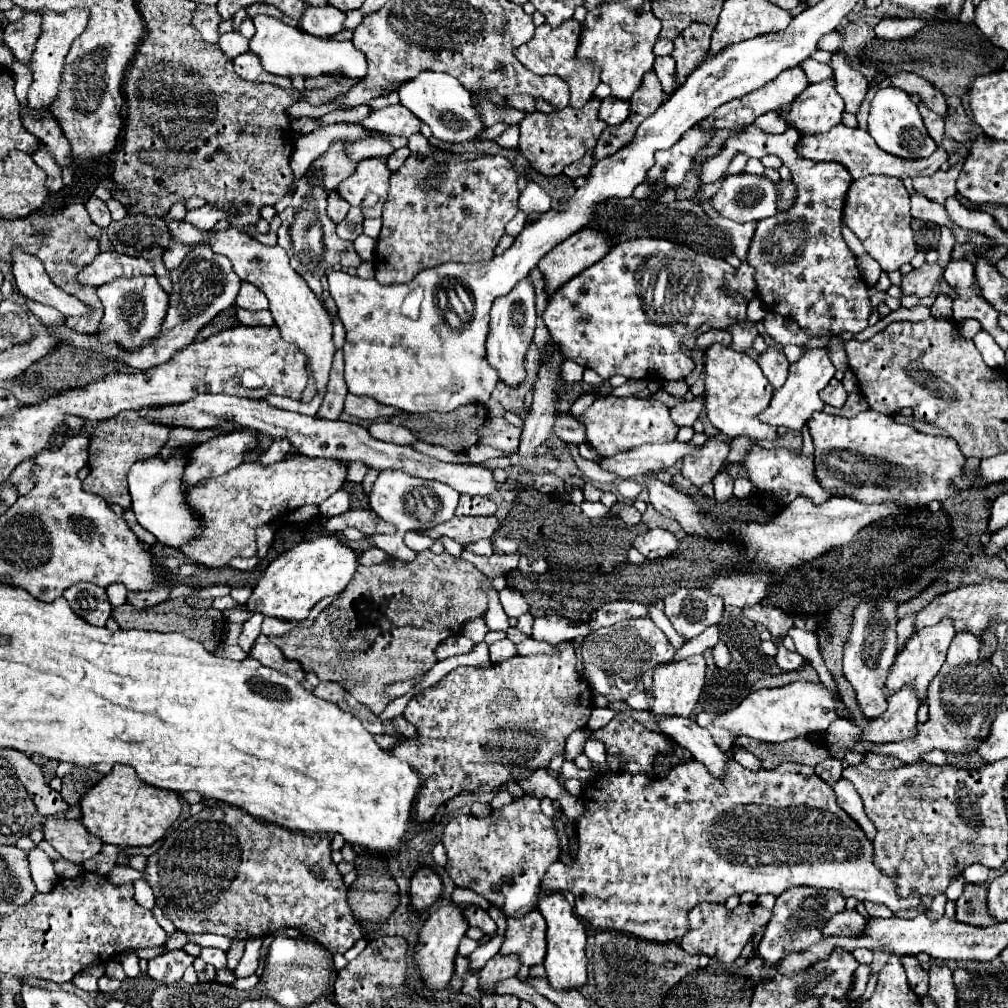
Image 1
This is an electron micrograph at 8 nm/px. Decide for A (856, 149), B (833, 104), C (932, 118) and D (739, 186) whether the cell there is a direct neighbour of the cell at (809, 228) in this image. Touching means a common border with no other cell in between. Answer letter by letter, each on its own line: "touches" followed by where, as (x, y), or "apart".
A: touches (821, 160)
B: touches (795, 127)
C: apart
D: touches (767, 217)

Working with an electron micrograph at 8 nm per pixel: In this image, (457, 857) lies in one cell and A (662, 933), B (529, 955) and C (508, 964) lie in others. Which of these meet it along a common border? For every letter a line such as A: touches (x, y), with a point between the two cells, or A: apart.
A: touches (545, 872)
B: touches (521, 916)
C: apart

